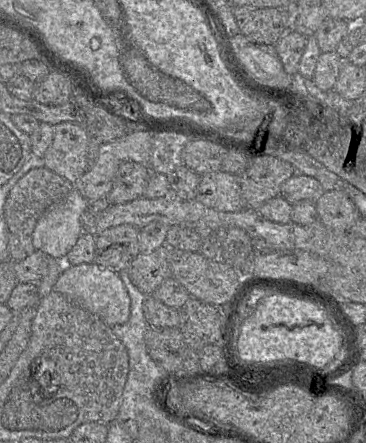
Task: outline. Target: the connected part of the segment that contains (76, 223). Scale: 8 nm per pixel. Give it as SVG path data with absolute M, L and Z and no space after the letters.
M74 188L63 200L48 208L33 231L35 250L65 261L84 233L82 215L89 205L90 202Z

